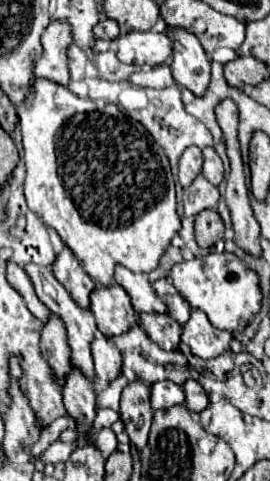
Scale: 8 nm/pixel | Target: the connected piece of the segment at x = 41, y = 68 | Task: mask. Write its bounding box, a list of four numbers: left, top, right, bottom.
[35,22,73,86]

